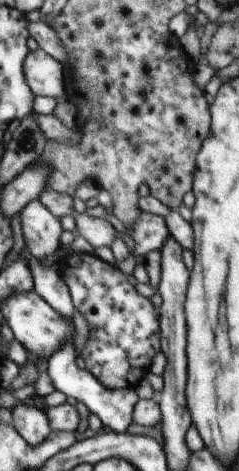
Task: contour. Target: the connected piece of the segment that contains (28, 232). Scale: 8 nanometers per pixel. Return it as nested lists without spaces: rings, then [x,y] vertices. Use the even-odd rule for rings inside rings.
[[[31,201],[21,212],[21,224],[26,248],[24,252],[43,261],[61,247],[61,224],[59,219],[41,204]]]

